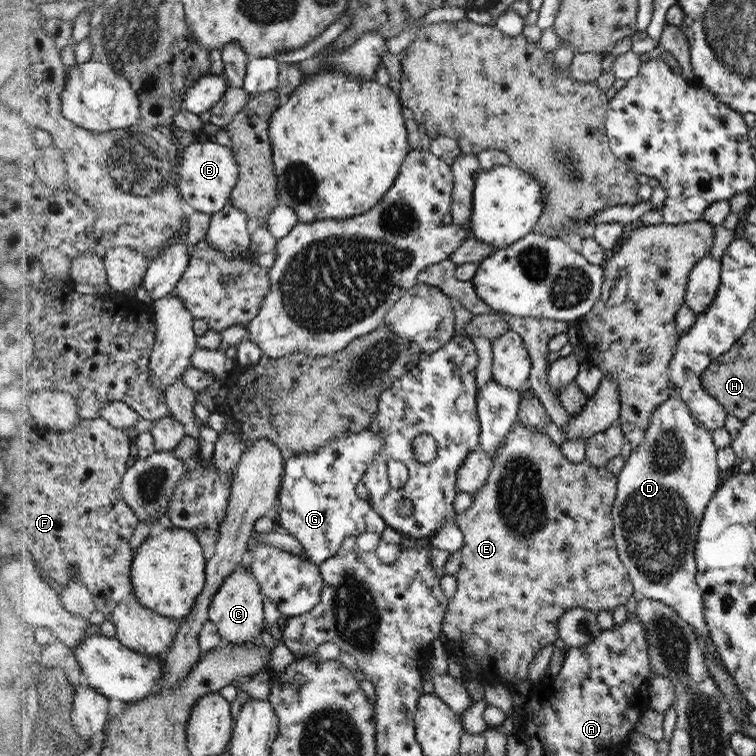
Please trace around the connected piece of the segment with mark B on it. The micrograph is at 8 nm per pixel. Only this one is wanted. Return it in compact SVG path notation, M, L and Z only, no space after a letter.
M215 140L194 142L183 151L182 168L183 198L197 211L215 215L231 204L241 178L241 166L232 147L222 146Z

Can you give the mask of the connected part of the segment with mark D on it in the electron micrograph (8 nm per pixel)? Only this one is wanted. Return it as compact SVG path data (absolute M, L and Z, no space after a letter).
M670 396L654 409L646 440L632 450L622 470L617 474L618 484L615 503L612 505L613 538L622 565L627 569L630 581L639 598L664 602L696 631L700 642L706 644L708 654L723 665L721 655L714 646L709 625L705 621L704 592L696 586L695 547L698 526L704 521L705 510L716 496L720 486L720 470L717 465L717 445L713 433L706 429L689 403L680 397Z

